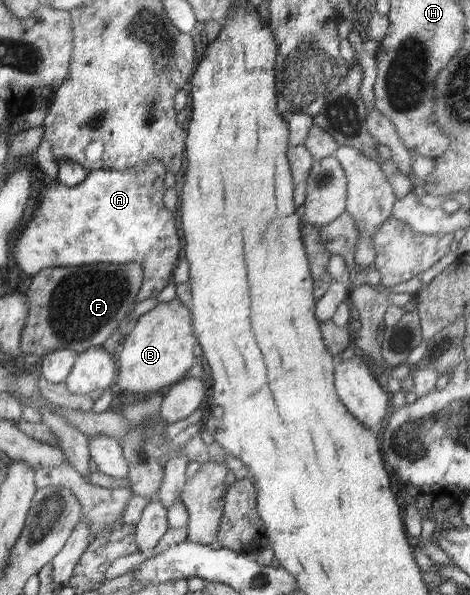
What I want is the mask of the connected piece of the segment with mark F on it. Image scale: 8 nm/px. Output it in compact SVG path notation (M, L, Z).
M93 263L43 269L32 277L27 289L30 311L21 348L40 358L55 350L80 353L87 347L101 346L133 307L135 295L142 289L141 281L143 267L139 263Z

